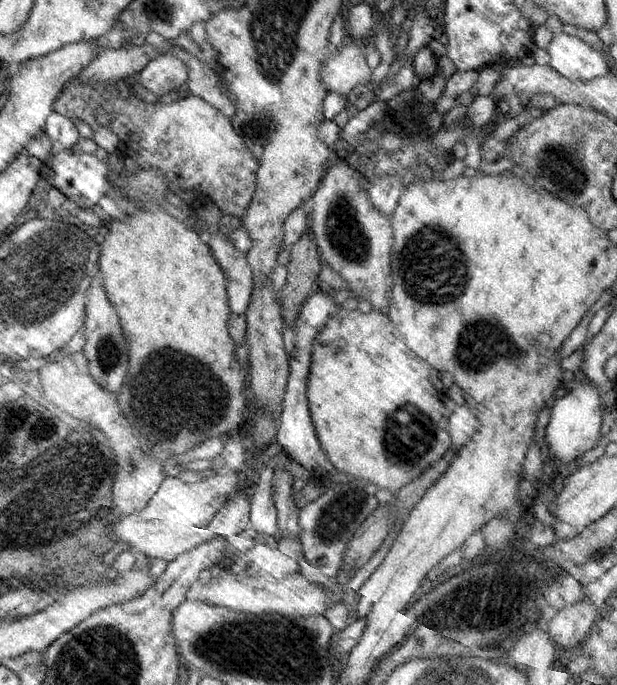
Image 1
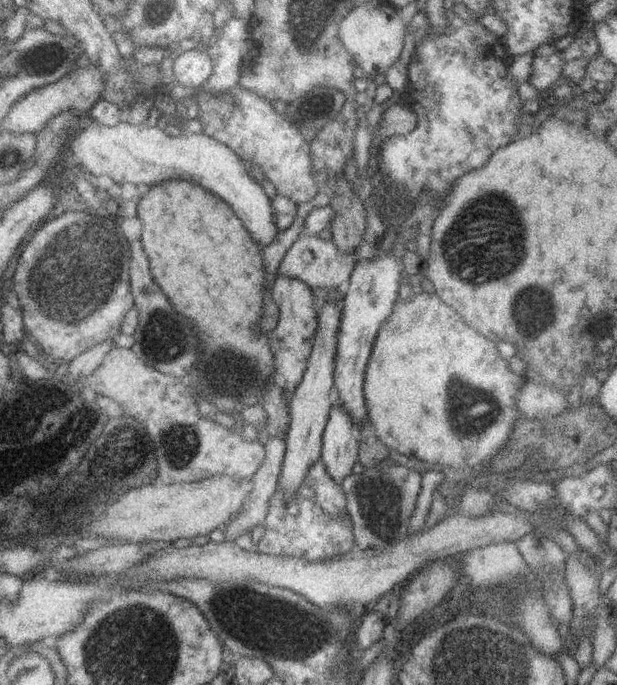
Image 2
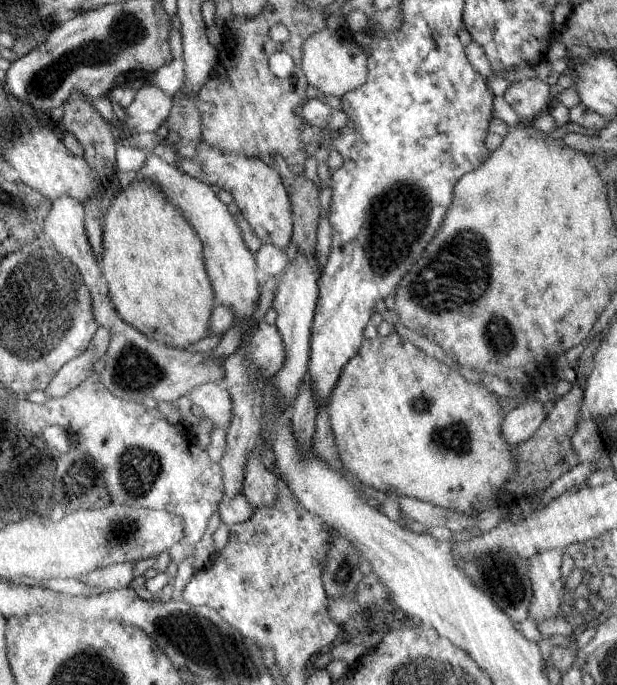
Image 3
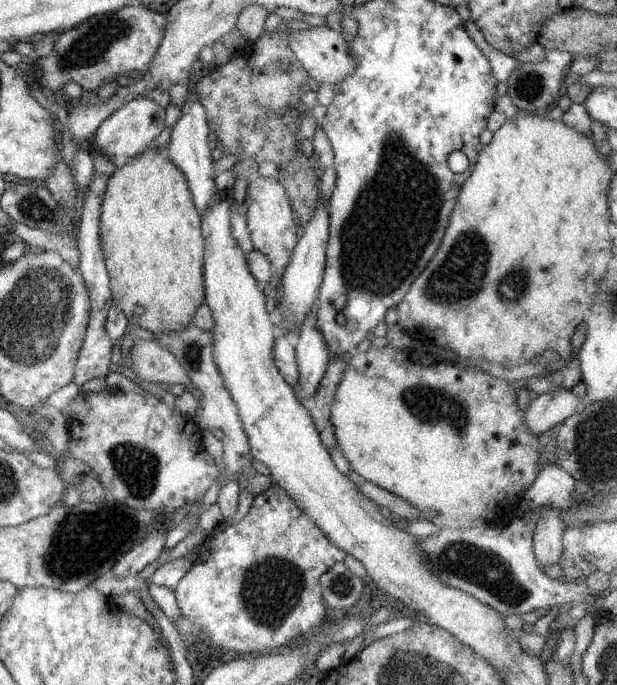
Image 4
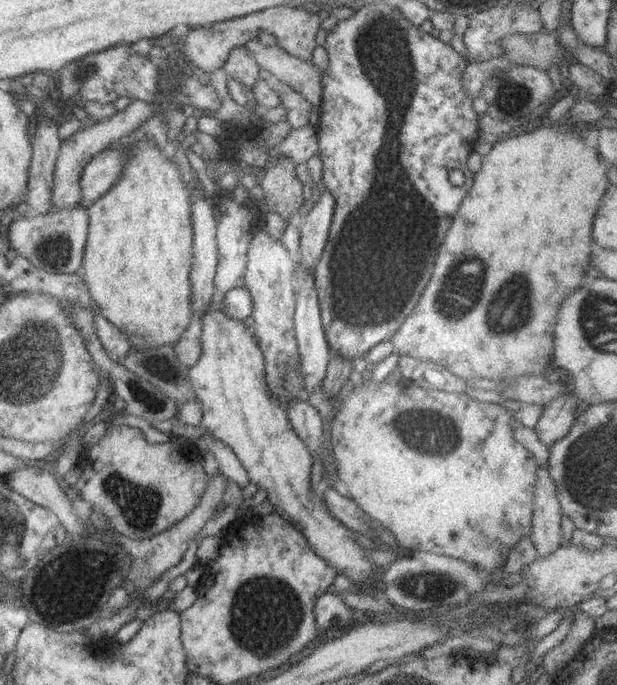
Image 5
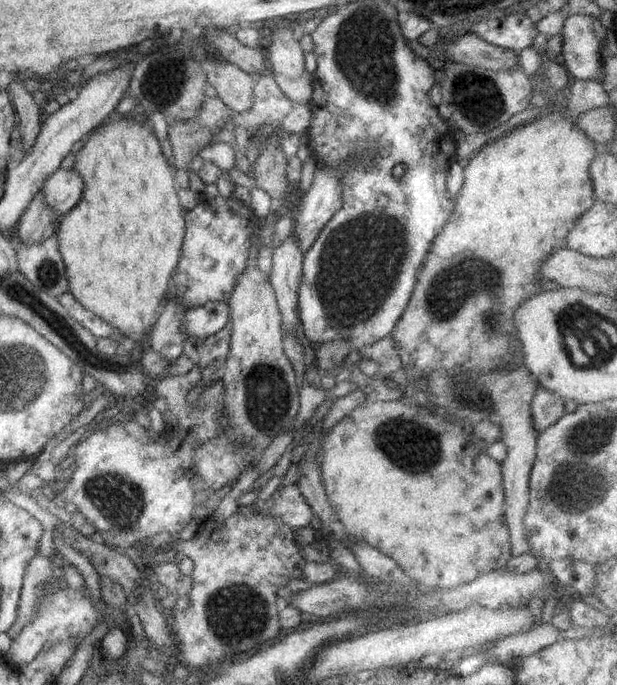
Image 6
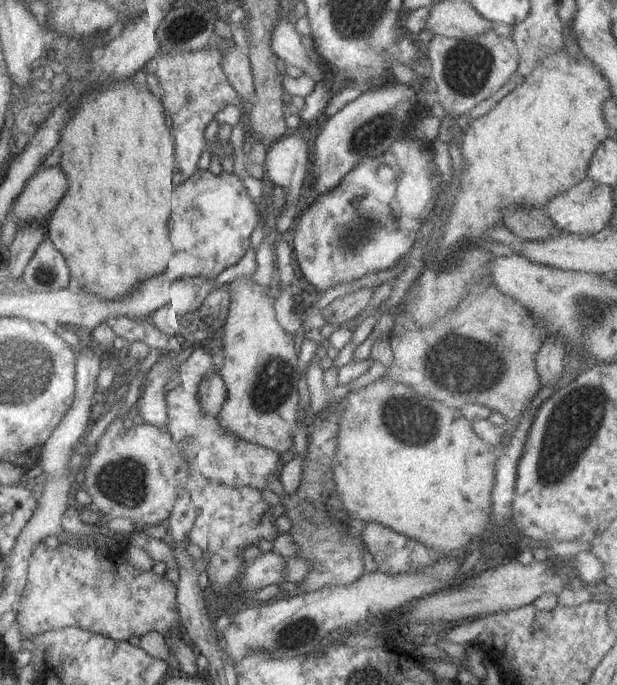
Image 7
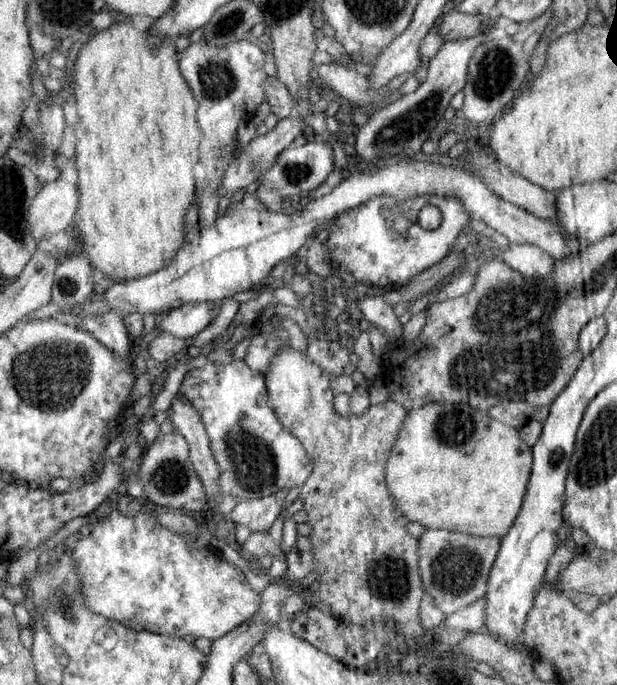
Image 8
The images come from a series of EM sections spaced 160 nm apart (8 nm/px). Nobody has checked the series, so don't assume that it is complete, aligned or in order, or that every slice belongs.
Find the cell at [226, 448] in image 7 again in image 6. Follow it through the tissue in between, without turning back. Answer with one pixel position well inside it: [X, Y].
[289, 505]

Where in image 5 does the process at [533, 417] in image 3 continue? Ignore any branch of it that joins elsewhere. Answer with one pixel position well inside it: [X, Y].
[556, 419]

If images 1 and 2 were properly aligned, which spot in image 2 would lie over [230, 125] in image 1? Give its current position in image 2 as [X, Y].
[276, 107]

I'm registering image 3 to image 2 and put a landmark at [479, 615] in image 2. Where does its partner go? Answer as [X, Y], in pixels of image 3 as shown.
[440, 648]

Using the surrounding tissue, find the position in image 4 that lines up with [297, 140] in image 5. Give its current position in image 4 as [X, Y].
[308, 110]

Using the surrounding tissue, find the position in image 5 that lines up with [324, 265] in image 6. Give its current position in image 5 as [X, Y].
[343, 255]

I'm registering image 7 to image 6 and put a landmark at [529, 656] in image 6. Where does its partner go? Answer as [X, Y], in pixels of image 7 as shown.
[520, 628]

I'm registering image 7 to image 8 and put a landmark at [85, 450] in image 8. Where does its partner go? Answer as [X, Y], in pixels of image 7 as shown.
[50, 453]

